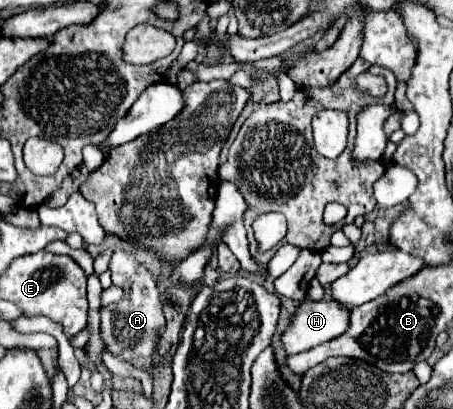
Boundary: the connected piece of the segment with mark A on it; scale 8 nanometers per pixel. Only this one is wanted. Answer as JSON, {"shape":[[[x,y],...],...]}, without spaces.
{"shape":[[[115,251],[109,261],[109,271],[111,271],[111,281],[113,285],[123,289],[123,299],[101,307],[101,339],[105,343],[105,349],[123,361],[129,363],[143,363],[151,359],[157,343],[155,335],[159,335],[159,327],[165,327],[165,317],[161,311],[161,301],[159,301],[159,291],[155,287],[155,281],[151,273],[139,265],[133,255],[125,251]]]}

